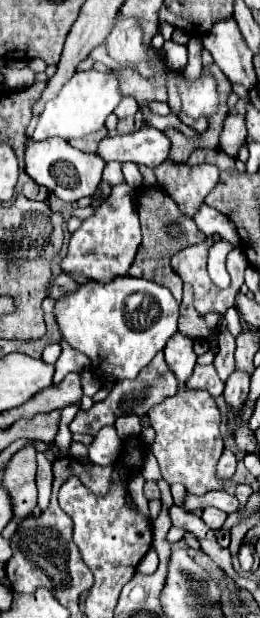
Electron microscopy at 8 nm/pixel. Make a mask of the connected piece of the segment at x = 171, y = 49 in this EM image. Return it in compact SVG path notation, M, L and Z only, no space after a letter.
M170 40L170 42L164 42L162 54L164 54L166 64L168 64L172 70L184 70L184 66L186 66L186 62L188 62L188 50L186 50L186 46L176 44L176 42Z

